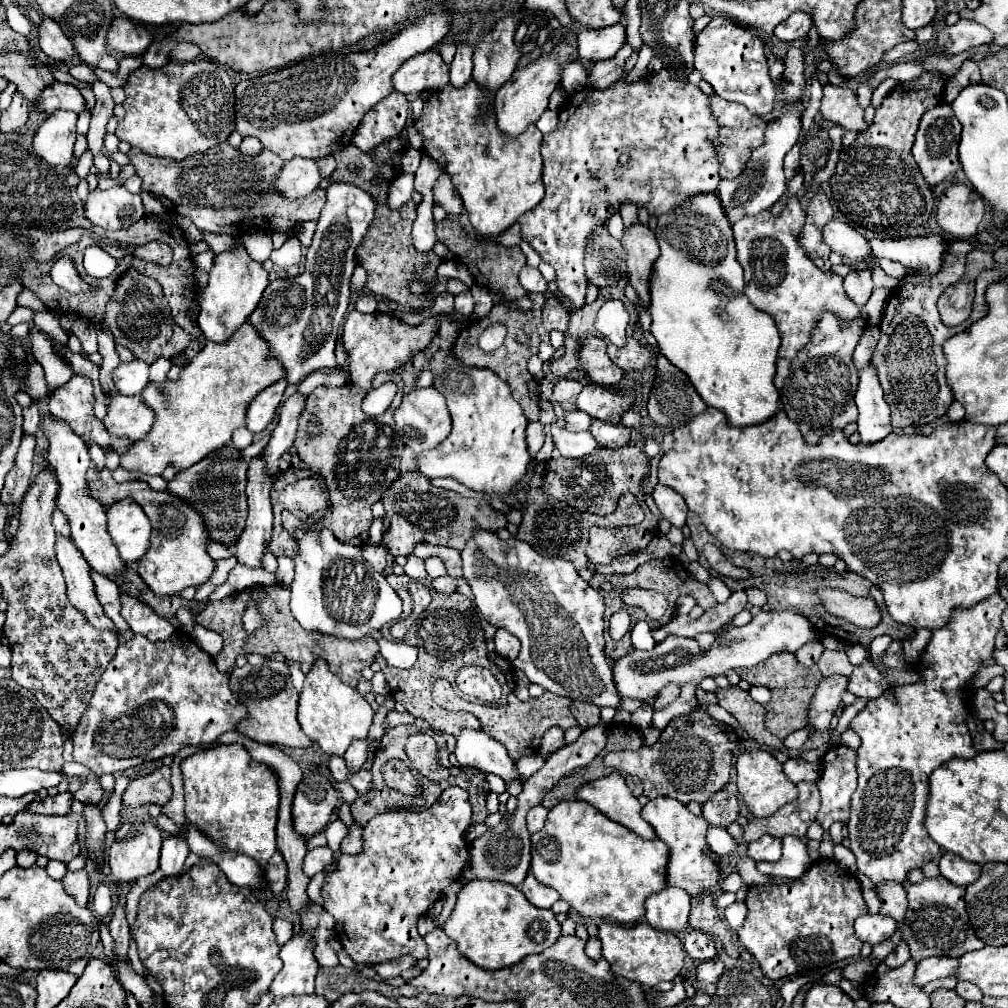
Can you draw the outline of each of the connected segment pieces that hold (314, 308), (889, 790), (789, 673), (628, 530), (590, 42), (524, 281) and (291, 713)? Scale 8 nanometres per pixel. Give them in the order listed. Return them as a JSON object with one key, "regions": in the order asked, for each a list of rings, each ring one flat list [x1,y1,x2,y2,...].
{"regions":[[[351,183,329,185,327,203,317,221,303,273,295,279,275,279,269,283,257,311,249,317,269,343,271,355,281,359,289,383,299,383,317,369,335,367,335,341,349,307,351,275,357,259,355,251,375,217,375,209,377,201,365,189]],[[993,595,985,603,977,603,973,611,957,615,949,627,933,631,933,639,921,653,919,661,913,665,919,675,917,683,891,687,883,695,871,699,863,711,851,721,851,729,861,737,857,749,857,773,859,785,851,799,851,819,849,819,849,841,851,851,857,857,857,869,865,873,873,883,881,881,905,881,907,871,913,867,923,867,941,855,941,847,929,837,925,829,925,807,929,801,929,775,951,759,973,759,977,751,973,749,973,739,967,727,969,695,973,677,989,665,995,665,995,637,1001,629,1001,613,1007,603,1001,595]],[[781,653,781,655,771,655,765,663,759,663,757,667,751,669,741,669,739,671,741,679,745,679,751,685,763,685,771,691,771,701,765,705,767,711,767,729,785,739,789,733,803,729,805,727,805,711,809,709,809,701,817,689,817,683,823,679,821,671,817,665,813,667,801,667,797,663,793,653]],[[639,499,639,503,643,503,645,511,645,519,639,525,631,525,631,527,615,527,615,528,599,528,595,527,589,534,589,543,587,545,587,557,589,561,597,567,597,565,607,565,611,563,615,557,619,555,627,555,633,551,641,551,649,545,649,541,657,535,657,517,649,511,649,507,645,505,643,499]],[[605,27,601,31,581,29,577,33,577,51,581,59,611,59,625,43,625,27]],[[525,265,519,273,519,283,525,287,527,293,547,293,547,281,535,267]],[[269,661,259,667,245,665,235,667,231,673,231,691,237,701,241,701,249,717,239,723,239,731,247,737,253,737,257,743,269,743,279,747,299,747,307,749,313,745,313,741,303,733,299,721,297,721,297,699,299,691,291,683,291,673,283,661]]]}

